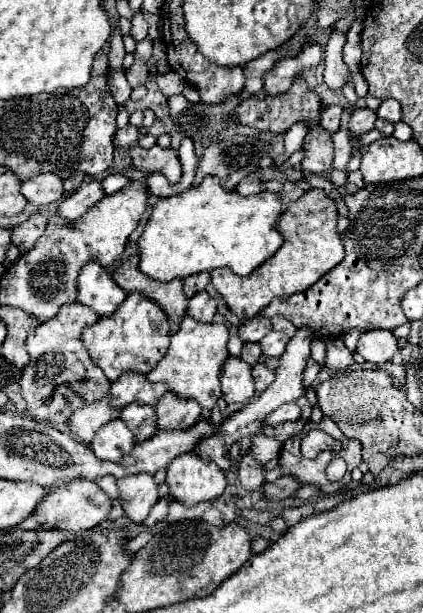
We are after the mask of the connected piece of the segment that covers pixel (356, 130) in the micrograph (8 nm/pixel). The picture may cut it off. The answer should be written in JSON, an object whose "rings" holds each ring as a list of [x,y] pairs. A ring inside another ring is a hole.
{"rings":[[[355,109],[353,115],[351,115],[351,121],[349,121],[349,131],[351,131],[351,137],[357,141],[357,145],[361,145],[361,137],[373,129],[375,125],[375,119],[377,115],[371,111],[371,109]]]}

